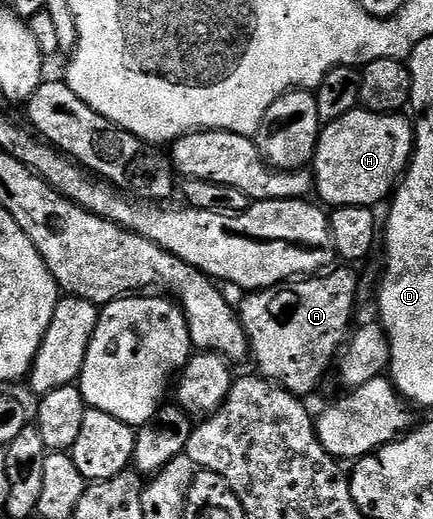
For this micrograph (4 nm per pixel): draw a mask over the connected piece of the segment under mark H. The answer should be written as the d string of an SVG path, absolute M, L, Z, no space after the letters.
M358 109L339 117L339 121L324 124L311 164L316 198L322 204L330 203L333 209L376 208L385 198L386 202L415 151L415 127L405 117L401 113L380 115Z

